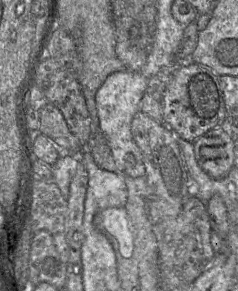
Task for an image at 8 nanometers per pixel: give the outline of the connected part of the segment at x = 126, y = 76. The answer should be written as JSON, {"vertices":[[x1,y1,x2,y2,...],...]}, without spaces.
{"vertices":[[120,70,111,73,95,95,99,129,110,147,117,167,132,178,145,176,142,154,133,139,131,122,140,111,140,102,147,88,148,80,140,72]]}

